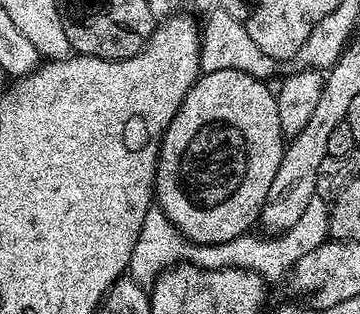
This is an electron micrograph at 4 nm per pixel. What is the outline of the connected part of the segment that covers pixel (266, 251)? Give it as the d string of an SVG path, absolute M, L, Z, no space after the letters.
M313 197L305 204L305 212L297 216L297 224L293 224L282 232L272 233L271 238L262 238L256 232L248 232L233 240L225 240L221 244L198 244L197 265L202 270L219 270L222 266L239 266L243 270L255 270L263 275L264 282L274 284L288 277L295 269L297 260L313 252L322 242L328 241L331 232L331 206L325 200Z

